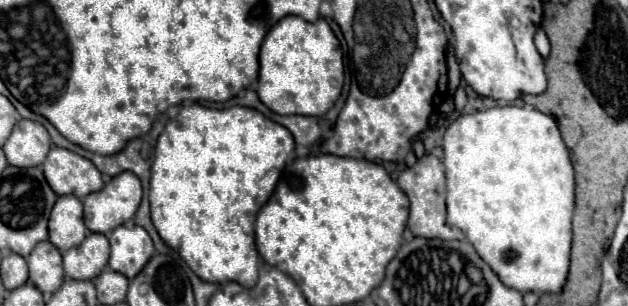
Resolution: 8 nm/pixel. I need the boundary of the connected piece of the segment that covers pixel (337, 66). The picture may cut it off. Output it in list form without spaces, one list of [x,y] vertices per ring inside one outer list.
[[[286,16],[270,28],[260,48],[257,95],[276,114],[326,114],[344,86],[340,44],[324,18],[306,22],[300,16]]]

